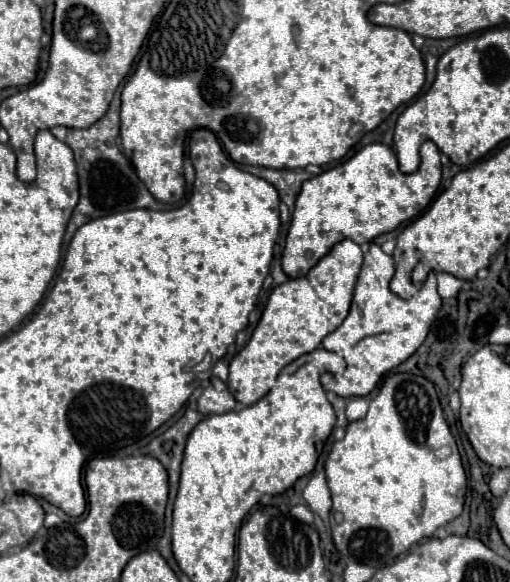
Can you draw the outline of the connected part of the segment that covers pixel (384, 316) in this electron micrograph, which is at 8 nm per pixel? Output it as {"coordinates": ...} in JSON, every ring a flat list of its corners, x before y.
{"coordinates":[[371,244,365,252,365,260,357,278,349,316,335,332,331,332,323,340,325,350,335,354,341,352,341,356,347,362,347,368,341,376,337,378,331,374,321,376,321,386,325,390,331,390,343,398,367,396,369,392,373,392,373,388,377,388,377,384,391,368,405,362,423,344,441,306,435,272,429,274,421,292,417,292,417,296,413,296,411,300,403,300,389,290,389,280,393,278,393,274,395,274,393,258,387,256,377,244]]}

